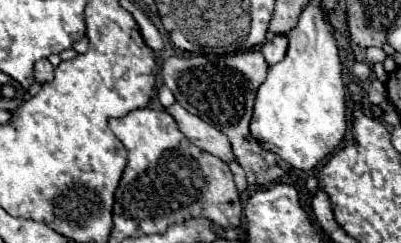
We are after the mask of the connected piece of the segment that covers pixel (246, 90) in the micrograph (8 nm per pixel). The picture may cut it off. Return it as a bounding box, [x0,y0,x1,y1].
[162,50,290,186]

